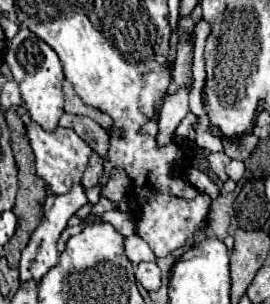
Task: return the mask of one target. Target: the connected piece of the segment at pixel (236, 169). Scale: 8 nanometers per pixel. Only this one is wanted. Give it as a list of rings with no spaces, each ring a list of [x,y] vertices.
[[[230,160],[226,164],[226,174],[228,174],[230,180],[238,182],[242,178],[242,174],[244,174],[244,162],[242,160]]]

